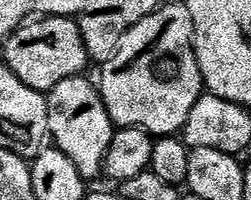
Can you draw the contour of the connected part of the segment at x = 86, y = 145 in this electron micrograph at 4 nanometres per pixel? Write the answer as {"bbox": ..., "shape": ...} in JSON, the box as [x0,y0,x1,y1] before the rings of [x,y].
{"bbox":[46,75,117,183],"shape":[[[80,75],[73,79],[65,79],[65,83],[57,83],[50,93],[46,94],[49,127],[47,128],[54,148],[60,149],[77,167],[84,181],[91,183],[102,174],[103,160],[109,151],[109,143],[117,128],[103,102],[98,88]]]}

